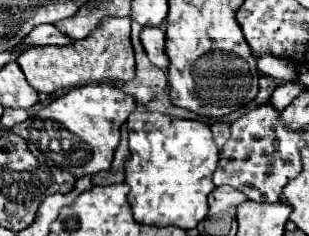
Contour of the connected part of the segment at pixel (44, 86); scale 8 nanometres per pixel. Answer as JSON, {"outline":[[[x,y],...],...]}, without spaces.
{"outline":[[[105,17],[95,31],[85,39],[65,47],[45,45],[33,47],[19,55],[21,71],[29,85],[39,93],[53,93],[57,89],[69,89],[85,85],[87,81],[129,81],[135,77],[135,57],[131,45],[131,19],[129,17]]]}

